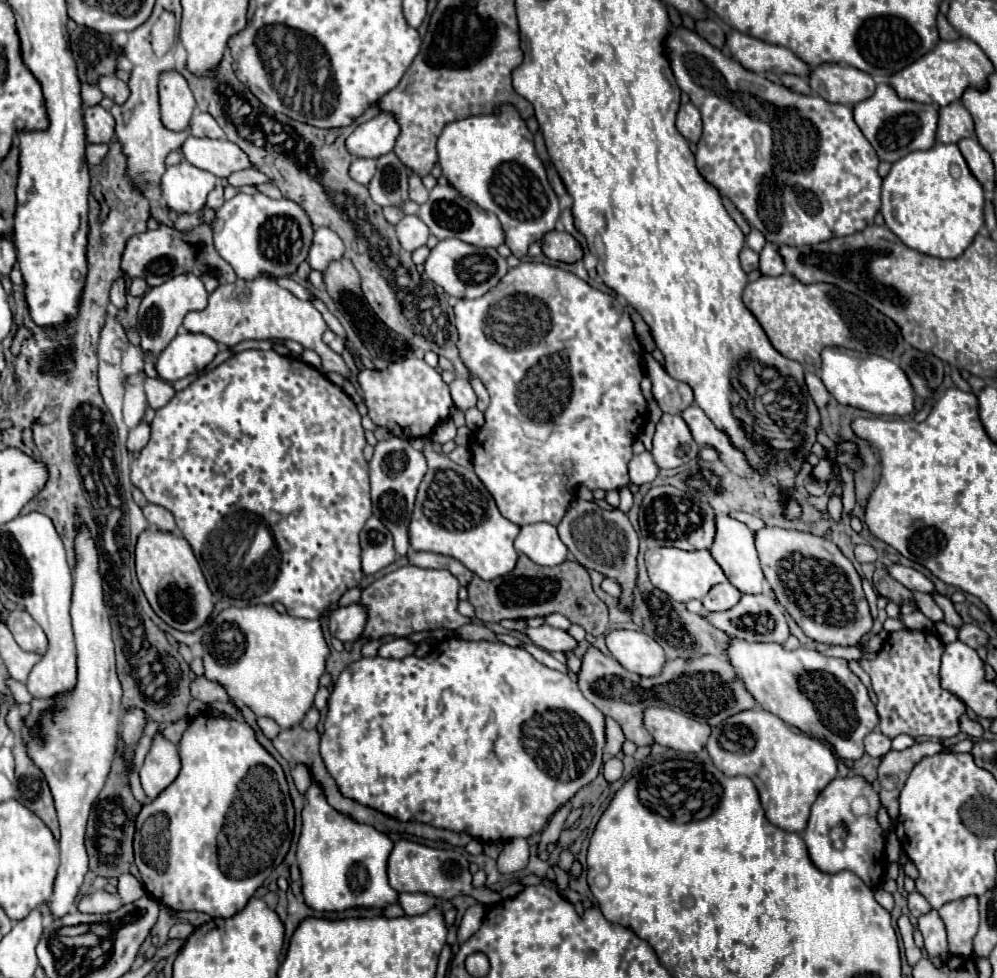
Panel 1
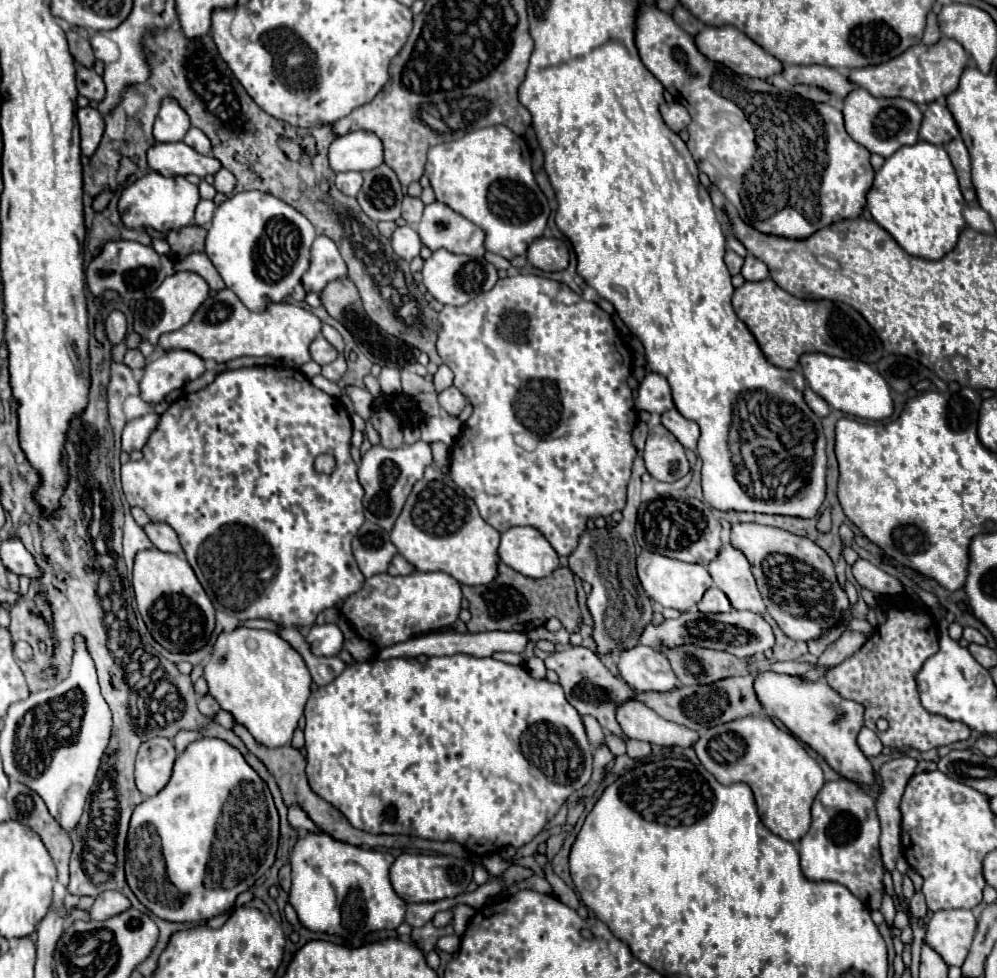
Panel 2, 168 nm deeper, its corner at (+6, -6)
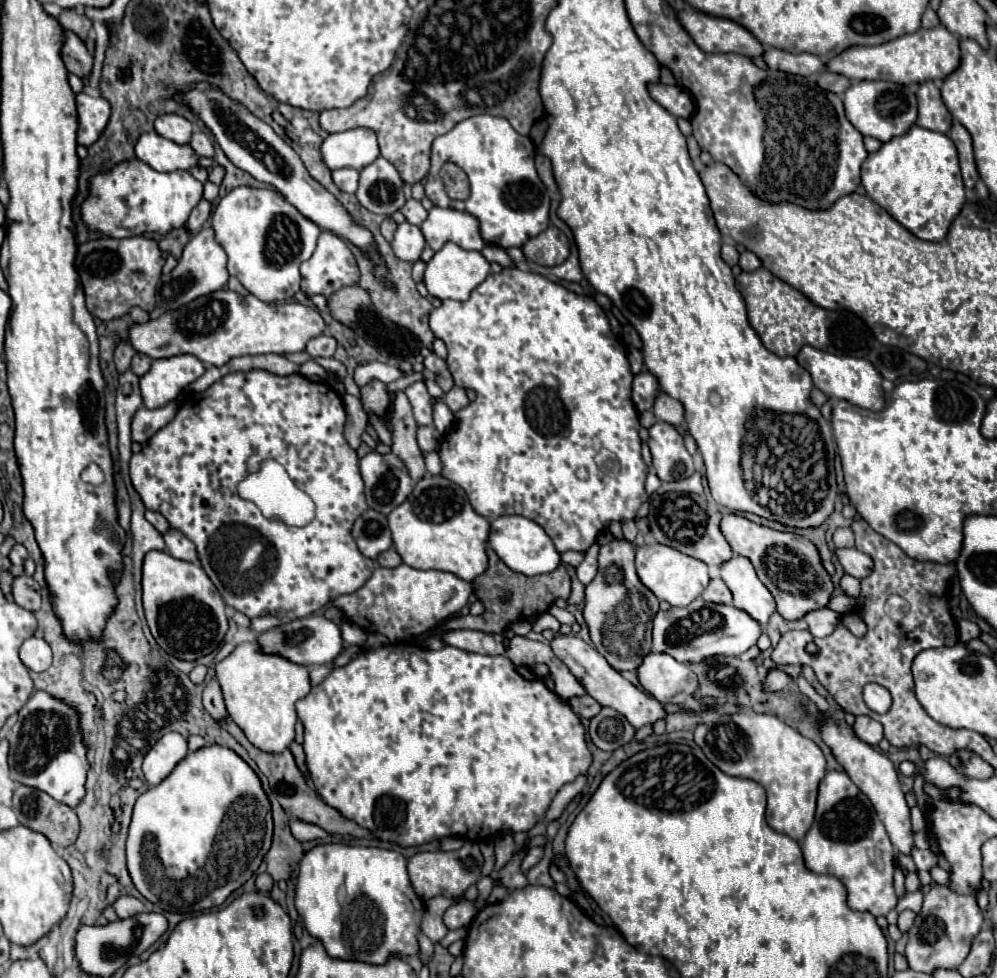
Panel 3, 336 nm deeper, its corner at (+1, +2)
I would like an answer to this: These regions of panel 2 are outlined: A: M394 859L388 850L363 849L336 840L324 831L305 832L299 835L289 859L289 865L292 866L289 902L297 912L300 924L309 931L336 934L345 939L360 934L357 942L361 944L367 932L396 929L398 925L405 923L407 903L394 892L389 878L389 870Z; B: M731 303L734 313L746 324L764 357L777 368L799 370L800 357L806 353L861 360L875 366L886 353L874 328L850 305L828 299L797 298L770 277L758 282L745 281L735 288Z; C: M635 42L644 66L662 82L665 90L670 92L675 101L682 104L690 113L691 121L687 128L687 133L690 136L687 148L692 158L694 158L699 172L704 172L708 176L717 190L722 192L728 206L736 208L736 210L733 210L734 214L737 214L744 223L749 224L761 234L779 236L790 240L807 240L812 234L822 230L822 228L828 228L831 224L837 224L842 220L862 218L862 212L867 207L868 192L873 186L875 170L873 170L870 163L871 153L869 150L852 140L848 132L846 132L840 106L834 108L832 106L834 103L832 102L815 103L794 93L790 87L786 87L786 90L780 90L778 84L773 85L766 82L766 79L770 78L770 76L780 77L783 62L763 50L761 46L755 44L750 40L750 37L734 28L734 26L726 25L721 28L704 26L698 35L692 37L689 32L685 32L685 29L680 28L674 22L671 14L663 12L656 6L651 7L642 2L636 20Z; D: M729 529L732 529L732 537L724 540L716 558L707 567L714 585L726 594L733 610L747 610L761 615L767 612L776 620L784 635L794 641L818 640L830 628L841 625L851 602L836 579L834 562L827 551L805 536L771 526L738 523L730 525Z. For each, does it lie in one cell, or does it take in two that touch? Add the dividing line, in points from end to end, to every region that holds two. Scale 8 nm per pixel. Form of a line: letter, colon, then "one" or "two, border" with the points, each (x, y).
A: one
B: one
C: two, border (694, 37), (695, 45), (709, 59), (722, 63), (734, 72), (765, 80)
D: two, border (726, 539), (742, 553), (749, 563), (750, 571), (766, 611)

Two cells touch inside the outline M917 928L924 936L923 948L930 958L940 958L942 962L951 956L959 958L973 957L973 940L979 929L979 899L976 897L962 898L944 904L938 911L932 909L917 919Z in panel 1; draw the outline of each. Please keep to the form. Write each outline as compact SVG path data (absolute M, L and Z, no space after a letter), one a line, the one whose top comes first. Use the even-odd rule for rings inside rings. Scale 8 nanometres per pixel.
M969 897L944 904L938 909L938 916L944 922L950 954L973 957L973 940L979 929L979 899Z
M932 909L917 919L917 928L924 936L923 948L930 954L930 958L940 958L942 962L951 956L948 948L947 932L944 922L941 922L938 911Z

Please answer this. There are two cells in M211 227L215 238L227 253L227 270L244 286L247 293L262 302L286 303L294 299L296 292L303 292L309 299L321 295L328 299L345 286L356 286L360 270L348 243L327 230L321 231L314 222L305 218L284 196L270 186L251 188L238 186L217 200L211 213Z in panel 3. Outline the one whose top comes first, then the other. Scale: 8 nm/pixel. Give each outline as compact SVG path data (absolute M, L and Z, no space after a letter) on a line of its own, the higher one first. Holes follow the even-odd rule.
M249 186L234 188L223 198L217 200L211 216L213 218L210 223L215 232L215 238L227 253L227 270L230 277L237 278L247 293L256 296L262 302L292 301L296 292L300 291L300 282L302 282L300 265L315 253L321 229L291 206L279 191L270 186L258 189Z
M327 230L321 231L315 253L309 260L300 265L300 291L309 299L321 295L328 299L332 294L345 286L356 286L360 280L360 270L348 243Z

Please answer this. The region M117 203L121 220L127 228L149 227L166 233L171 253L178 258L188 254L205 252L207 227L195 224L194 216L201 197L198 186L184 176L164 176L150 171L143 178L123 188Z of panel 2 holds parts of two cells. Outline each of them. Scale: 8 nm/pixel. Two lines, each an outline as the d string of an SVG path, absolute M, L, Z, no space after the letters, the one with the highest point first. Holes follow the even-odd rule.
M150 171L143 178L123 188L119 199L117 206L124 226L149 227L167 234L195 223L196 206L200 203L201 197L198 186L184 176L164 176Z
M195 223L170 231L165 240L170 245L171 253L178 258L188 254L205 252L205 237L207 227L198 226Z

